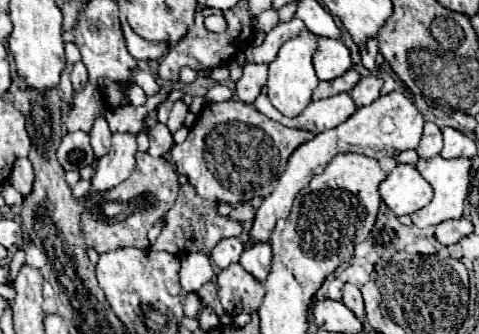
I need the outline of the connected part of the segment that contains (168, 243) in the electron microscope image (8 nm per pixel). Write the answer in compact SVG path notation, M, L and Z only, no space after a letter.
M189 183L181 185L177 203L173 205L173 209L167 211L165 219L167 219L167 223L165 223L163 231L159 233L157 241L151 245L151 249L155 249L155 251L167 251L167 253L177 255L177 257L187 255L187 253L191 253L191 251L199 251L199 253L209 255L209 251L211 251L221 239L239 237L241 231L243 231L243 229L241 229L241 223L231 221L229 217L221 217L221 215L217 213L217 203L199 197L197 191L195 191L195 187L189 185Z

